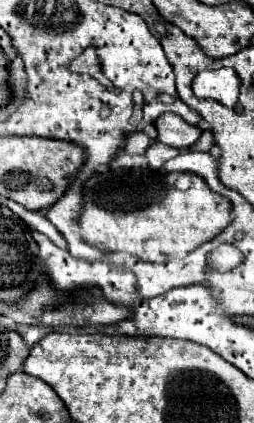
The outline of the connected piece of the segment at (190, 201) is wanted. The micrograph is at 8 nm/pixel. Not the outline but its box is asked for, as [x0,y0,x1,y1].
[80,169,232,263]

